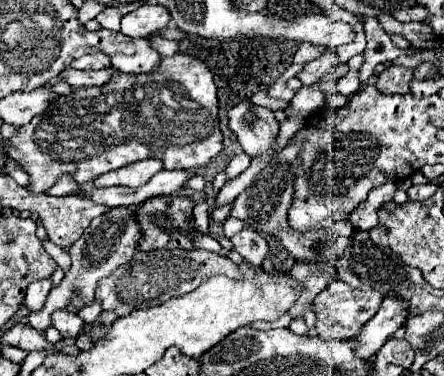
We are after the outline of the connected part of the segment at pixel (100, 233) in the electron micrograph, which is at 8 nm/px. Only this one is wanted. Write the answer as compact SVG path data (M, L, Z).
M110 208L106 214L94 218L92 224L84 230L84 234L70 248L72 266L66 272L62 284L48 294L44 310L40 310L36 314L30 314L28 324L32 328L36 328L38 332L44 332L50 326L50 314L54 310L64 308L72 300L76 288L80 290L80 294L84 298L84 304L90 304L92 298L94 298L94 290L96 290L98 280L110 276L118 266L122 266L122 264L132 260L132 256L136 254L136 248L140 244L140 236L142 236L140 224L136 220L136 214L130 208Z

